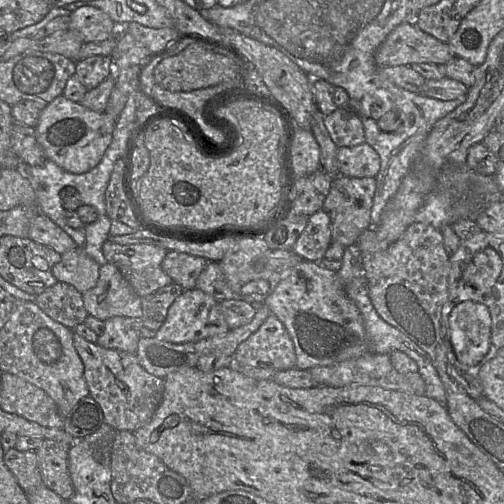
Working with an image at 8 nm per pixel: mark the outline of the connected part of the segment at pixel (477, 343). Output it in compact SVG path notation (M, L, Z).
M463 301L453 307L447 323L445 347L448 345L455 353L461 371L474 374L478 371L479 362L487 354L491 341L491 315L486 305L474 301Z

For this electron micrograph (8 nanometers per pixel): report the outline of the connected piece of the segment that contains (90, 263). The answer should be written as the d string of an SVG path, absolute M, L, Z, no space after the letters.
M77 247L61 256L61 261L52 268L58 282L72 285L80 293L96 286L101 266L83 248Z

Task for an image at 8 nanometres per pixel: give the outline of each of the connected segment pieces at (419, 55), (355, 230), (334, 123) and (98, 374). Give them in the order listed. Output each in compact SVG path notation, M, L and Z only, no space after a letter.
M414 19L396 26L374 54L378 67L419 63L444 65L455 57L447 43L419 29Z
M340 175L333 179L322 208L331 220L332 241L348 247L356 244L365 230L373 228L371 209L375 191L375 177L353 178Z
M347 106L324 117L324 124L337 148L354 147L366 142L360 116Z
M74 332L73 344L84 365L84 378L90 396L99 404L104 415L104 422L116 431L134 432L147 424L153 417L164 393L164 379L148 373L139 363L135 353L107 349L97 343L91 343Z

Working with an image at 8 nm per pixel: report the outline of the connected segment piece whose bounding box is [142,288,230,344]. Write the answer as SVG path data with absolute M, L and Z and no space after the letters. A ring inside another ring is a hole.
M194 288L184 292L172 303L163 325L158 331L142 327L143 337L155 337L174 344L197 342L199 340L226 334L230 328L221 311L220 302L211 295Z

